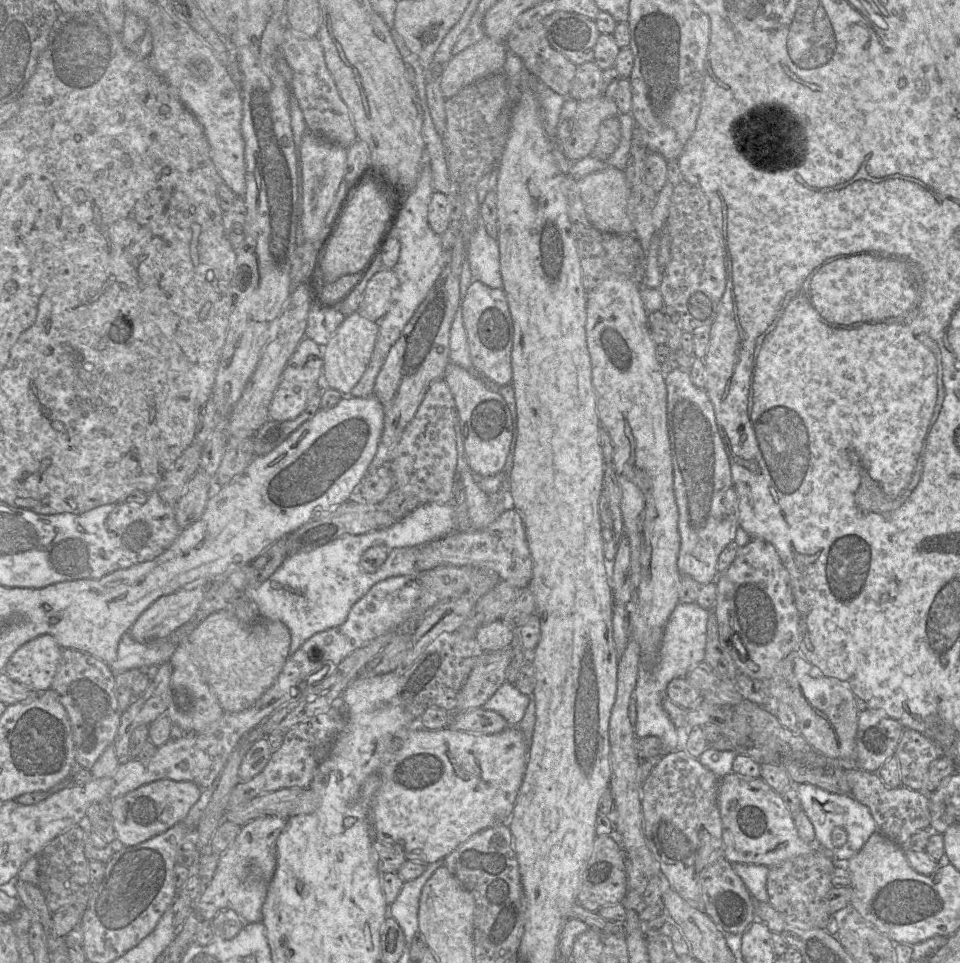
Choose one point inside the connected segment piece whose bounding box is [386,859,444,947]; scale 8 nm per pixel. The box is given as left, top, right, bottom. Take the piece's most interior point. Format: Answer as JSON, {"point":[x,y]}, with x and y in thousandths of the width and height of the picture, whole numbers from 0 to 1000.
{"point":[422,943]}

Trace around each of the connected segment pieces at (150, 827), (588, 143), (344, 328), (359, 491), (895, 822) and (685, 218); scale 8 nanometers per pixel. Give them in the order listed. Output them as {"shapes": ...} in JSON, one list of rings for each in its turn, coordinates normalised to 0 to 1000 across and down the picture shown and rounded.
{"shapes":[[[[167,809],[118,830],[116,847],[122,871],[129,879],[140,879],[171,865],[192,852],[209,822],[210,819],[199,811]]],[[[627,99],[613,104],[590,102],[580,129],[583,157],[595,167],[616,161],[626,128],[644,118],[640,102]]],[[[375,323],[360,328],[340,358],[336,373],[336,400],[353,406],[357,411],[364,411],[385,375],[394,346],[394,334],[383,331]]],[[[405,480],[392,489],[383,489],[366,512],[366,518],[371,521],[395,522],[410,507]]],[[[891,795],[880,796],[880,806],[885,816],[885,826],[905,839],[914,863],[922,869],[945,881],[945,874],[952,865],[969,860],[969,830],[964,821],[950,820],[940,815],[927,818],[921,814],[915,803],[900,801]]],[[[714,187],[701,195],[693,233],[698,246],[698,270],[685,300],[692,316],[705,324],[711,345],[721,346],[728,340],[741,339],[746,330],[757,294],[755,258],[739,208]]]]}

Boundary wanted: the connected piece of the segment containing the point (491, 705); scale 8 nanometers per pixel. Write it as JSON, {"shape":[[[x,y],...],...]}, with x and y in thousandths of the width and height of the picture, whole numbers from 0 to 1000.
{"shape":[[[526,707],[502,733],[521,741],[532,754],[538,754],[545,747],[552,729],[552,723],[543,720],[540,714]]]}

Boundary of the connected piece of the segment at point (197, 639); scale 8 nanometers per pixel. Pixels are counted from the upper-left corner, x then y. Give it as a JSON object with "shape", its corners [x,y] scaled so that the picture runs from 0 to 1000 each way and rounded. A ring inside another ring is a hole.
{"shape":[[[240,632],[221,637],[192,658],[192,671],[234,739],[260,735],[284,711],[301,682],[302,668],[302,655],[293,645],[271,641],[264,648],[256,649]]]}

